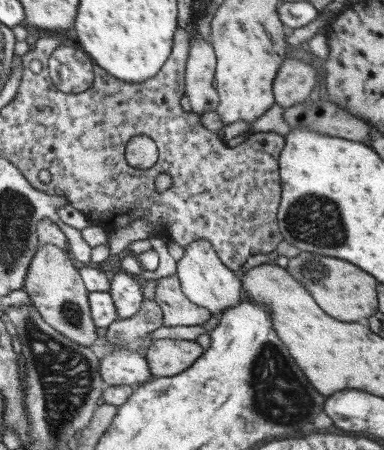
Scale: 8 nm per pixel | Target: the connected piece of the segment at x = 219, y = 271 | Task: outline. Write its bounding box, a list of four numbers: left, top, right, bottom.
[176,239,243,318]

